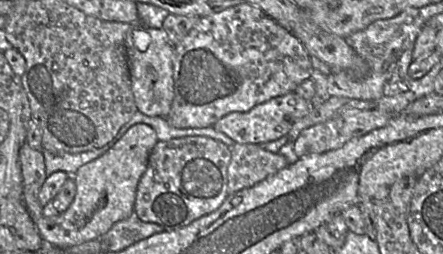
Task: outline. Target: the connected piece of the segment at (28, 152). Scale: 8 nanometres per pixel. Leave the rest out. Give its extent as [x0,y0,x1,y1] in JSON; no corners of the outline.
[19,143,48,218]

